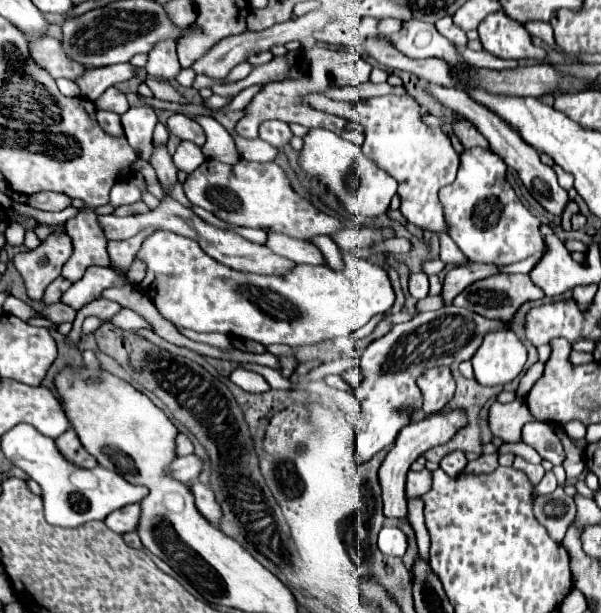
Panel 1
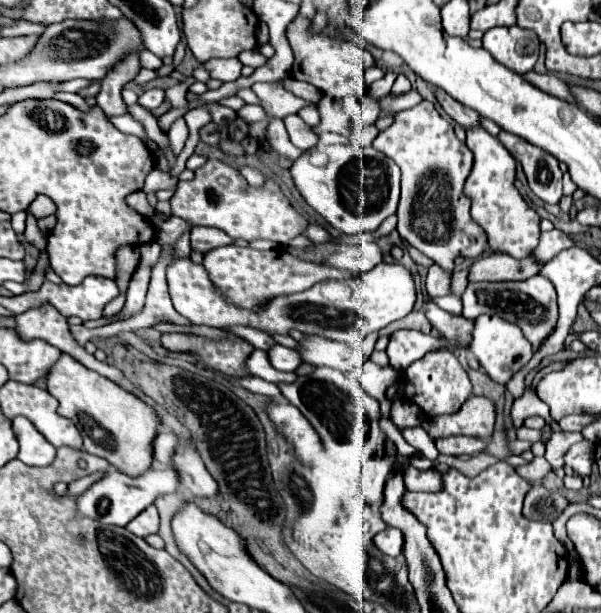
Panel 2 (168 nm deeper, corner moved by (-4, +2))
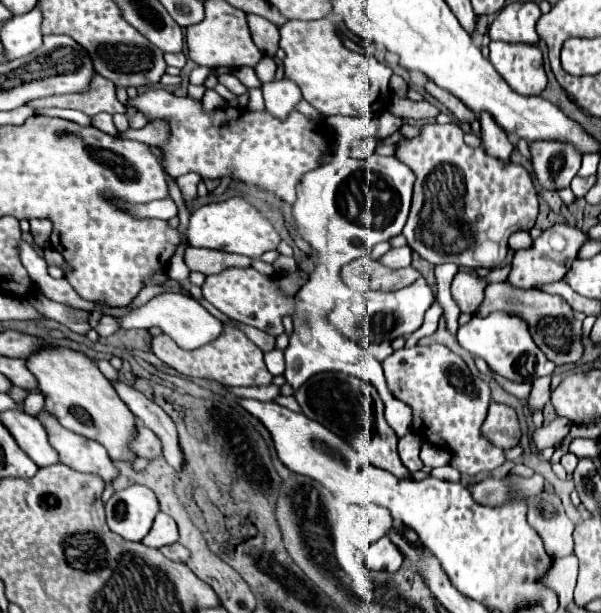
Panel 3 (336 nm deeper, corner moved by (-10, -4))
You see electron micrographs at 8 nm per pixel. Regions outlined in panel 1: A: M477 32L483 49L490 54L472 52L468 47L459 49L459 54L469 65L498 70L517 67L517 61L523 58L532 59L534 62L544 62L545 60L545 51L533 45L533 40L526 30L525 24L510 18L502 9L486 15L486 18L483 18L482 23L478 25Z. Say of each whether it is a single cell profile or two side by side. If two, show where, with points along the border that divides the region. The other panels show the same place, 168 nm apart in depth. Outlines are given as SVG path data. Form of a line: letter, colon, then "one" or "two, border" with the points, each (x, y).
A: two, border (490, 54), (503, 57), (516, 61)

